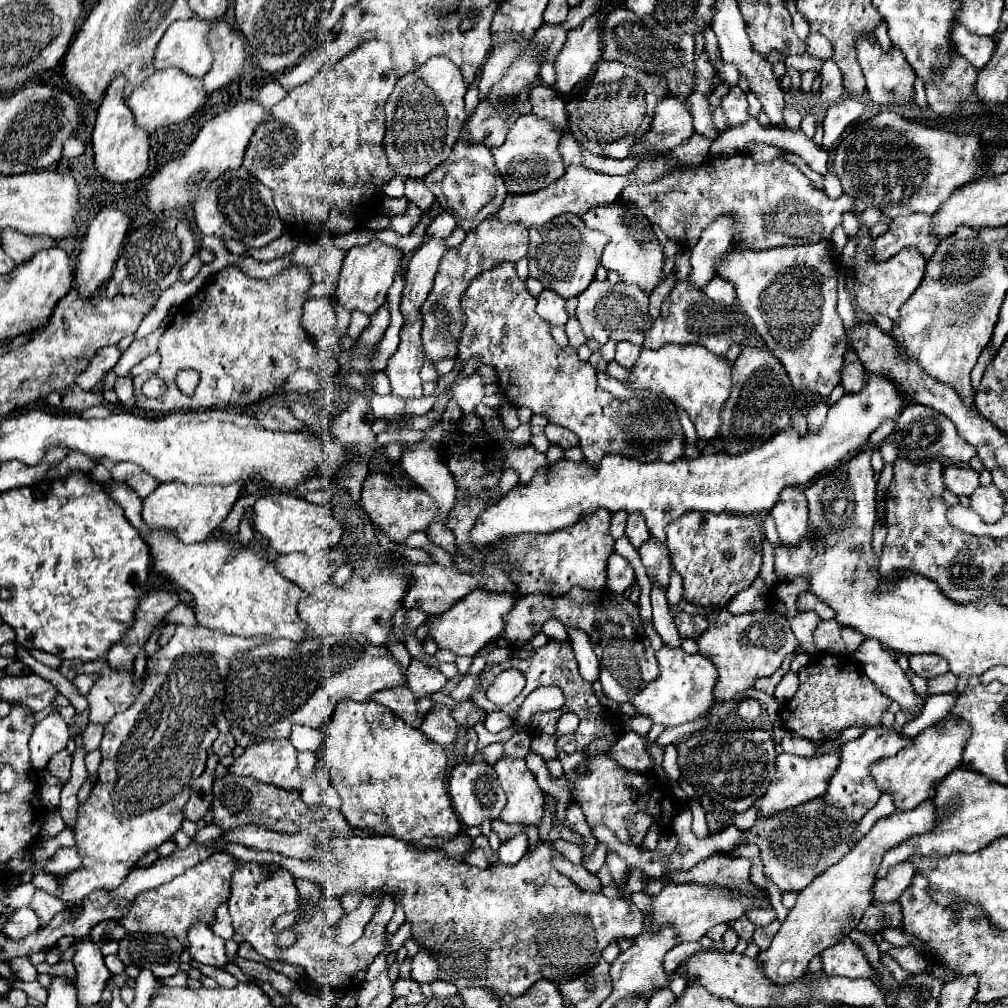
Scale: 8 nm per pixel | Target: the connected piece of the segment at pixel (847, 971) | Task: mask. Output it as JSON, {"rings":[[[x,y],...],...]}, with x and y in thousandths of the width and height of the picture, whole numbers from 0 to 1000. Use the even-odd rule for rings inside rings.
{"rings":[[[843,930],[829,936],[829,939],[815,943],[815,957],[817,957],[819,967],[833,967],[833,969],[841,969],[841,971],[859,969],[859,971],[867,973],[871,979],[875,979],[871,965],[861,955],[857,943]]]}

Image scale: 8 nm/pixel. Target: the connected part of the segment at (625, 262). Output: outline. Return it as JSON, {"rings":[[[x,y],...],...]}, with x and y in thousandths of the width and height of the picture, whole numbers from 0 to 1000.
{"rings":[[[611,199],[607,203],[587,205],[583,211],[577,213],[577,217],[583,227],[597,229],[607,235],[607,239],[599,245],[597,265],[615,271],[617,281],[629,281],[643,293],[651,287],[651,283],[655,283],[657,267],[659,267],[659,249],[655,247],[647,223],[639,215],[639,211],[635,211],[633,205],[623,203],[619,199]]]}

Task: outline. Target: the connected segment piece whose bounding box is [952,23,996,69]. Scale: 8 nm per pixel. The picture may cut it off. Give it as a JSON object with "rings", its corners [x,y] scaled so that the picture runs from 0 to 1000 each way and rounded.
{"rings":[[[946,23],[946,27],[944,27],[944,39],[946,39],[948,53],[954,55],[968,68],[974,68],[984,59],[984,53],[988,49],[988,43],[984,39],[964,35],[952,23]]]}

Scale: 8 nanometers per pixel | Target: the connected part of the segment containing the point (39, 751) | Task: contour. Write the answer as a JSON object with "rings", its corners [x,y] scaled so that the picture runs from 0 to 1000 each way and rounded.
{"rings":[[[87,703],[81,707],[75,707],[69,717],[62,713],[58,707],[50,707],[46,713],[42,713],[32,727],[30,733],[30,753],[36,765],[42,765],[50,753],[52,747],[62,745],[69,733],[75,733],[87,719]]]}

